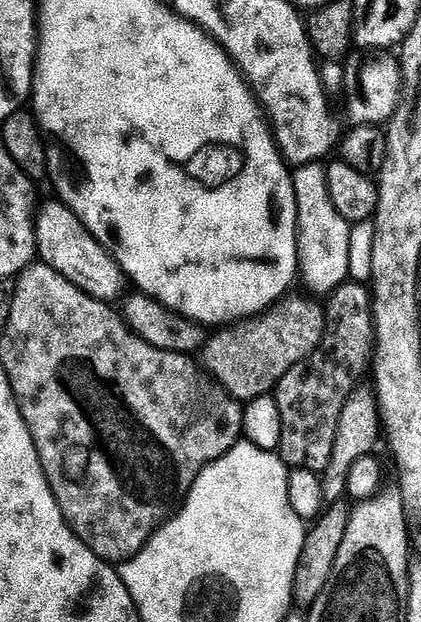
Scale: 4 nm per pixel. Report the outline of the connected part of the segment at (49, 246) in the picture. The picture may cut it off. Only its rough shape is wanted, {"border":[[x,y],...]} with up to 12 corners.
{"border":[[59,200],[39,207],[38,258],[92,298],[125,275]]}

